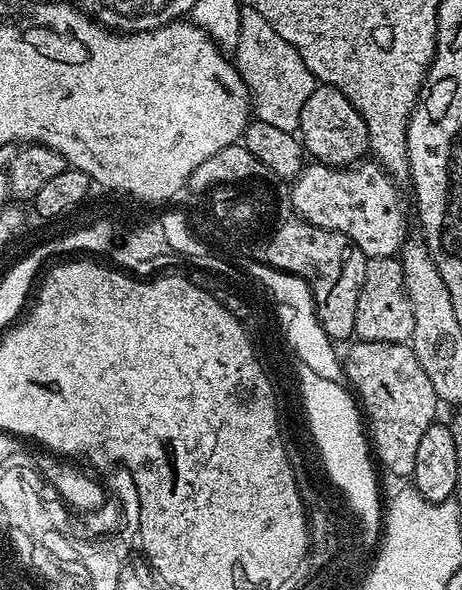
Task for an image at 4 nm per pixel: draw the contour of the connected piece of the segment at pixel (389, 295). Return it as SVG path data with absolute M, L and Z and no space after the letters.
M386 256L370 257L365 266L365 282L361 282L361 298L357 298L355 336L359 340L380 340L402 344L413 334L413 306L405 290L402 259Z

